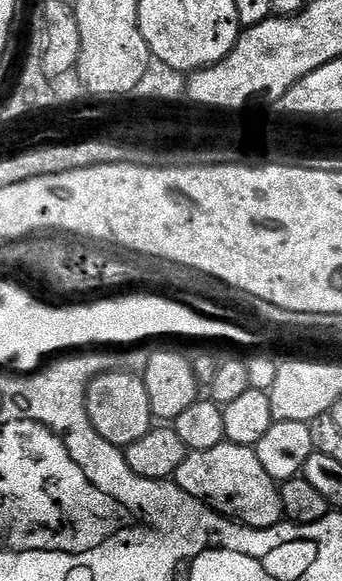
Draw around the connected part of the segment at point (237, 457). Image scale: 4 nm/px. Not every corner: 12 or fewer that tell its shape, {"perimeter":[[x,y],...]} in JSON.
{"perimeter":[[254,447],[190,452],[173,481],[220,515],[284,518]]}

